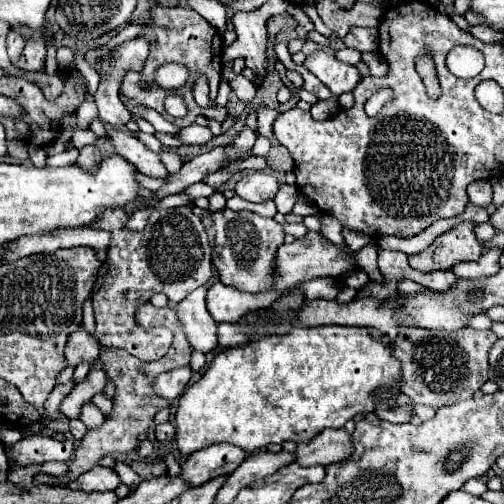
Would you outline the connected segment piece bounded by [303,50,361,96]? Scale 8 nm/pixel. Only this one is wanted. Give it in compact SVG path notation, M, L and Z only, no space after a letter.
M323 50L309 54L303 66L311 74L315 74L335 96L341 96L343 92L351 92L361 80L355 66L343 64L331 52L323 52Z

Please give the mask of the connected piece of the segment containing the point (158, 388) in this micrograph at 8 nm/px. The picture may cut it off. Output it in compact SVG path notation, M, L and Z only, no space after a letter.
M177 368L167 374L159 374L153 382L153 394L173 402L185 392L189 378L191 378L191 368Z

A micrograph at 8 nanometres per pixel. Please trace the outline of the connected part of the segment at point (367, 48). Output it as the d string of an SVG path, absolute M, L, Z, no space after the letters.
M351 28L345 36L345 46L355 48L359 52L373 52L377 50L377 30L369 28Z

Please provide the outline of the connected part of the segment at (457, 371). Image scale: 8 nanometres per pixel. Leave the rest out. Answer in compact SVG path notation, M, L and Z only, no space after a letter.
M399 326L397 338L389 342L393 356L401 362L399 390L415 400L415 404L425 404L435 410L471 398L487 380L487 352L495 340L497 336L493 330L475 330L467 326L453 332Z

